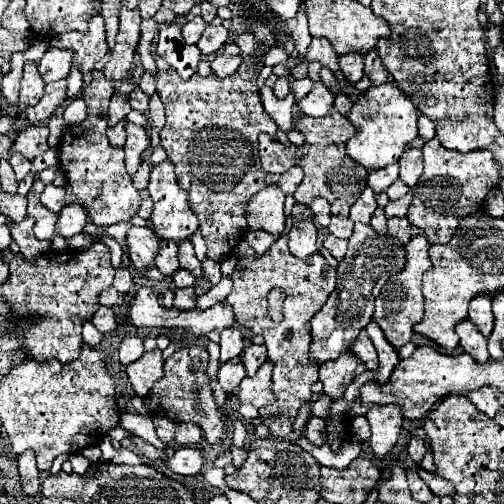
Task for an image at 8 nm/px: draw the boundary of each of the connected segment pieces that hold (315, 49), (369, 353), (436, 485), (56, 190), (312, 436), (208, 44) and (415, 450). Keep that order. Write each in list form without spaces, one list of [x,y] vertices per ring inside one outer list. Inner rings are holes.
[[[312,38],[312,44],[306,52],[306,62],[312,62],[312,60],[318,60],[322,66],[330,68],[330,70],[338,70],[338,56],[336,52],[332,50],[330,42],[326,38]]]
[[[362,330],[362,334],[358,334],[356,342],[352,344],[352,352],[368,366],[368,370],[376,370],[376,368],[380,366],[378,354],[376,354],[376,350],[374,350],[374,344],[372,344],[372,340],[368,338],[368,334],[364,334],[364,330]]]
[[[418,470],[418,474],[420,474],[420,478],[430,486],[430,490],[432,490],[436,496],[454,496],[454,494],[456,494],[454,486],[452,486],[448,480],[440,478],[438,474],[426,472],[426,470]]]
[[[46,184],[40,200],[42,200],[42,204],[44,204],[50,212],[58,214],[58,212],[66,206],[66,190],[64,190],[64,186]]]
[[[312,416],[306,424],[306,430],[304,430],[304,436],[308,442],[312,442],[314,446],[320,446],[326,442],[326,436],[328,436],[328,430],[326,430],[326,422],[322,418],[316,418]]]
[[[206,26],[202,38],[198,40],[196,46],[202,50],[202,54],[210,56],[210,54],[218,52],[226,42],[228,42],[228,30],[224,26]]]
[[[412,436],[410,438],[410,444],[408,444],[408,454],[410,454],[410,458],[418,464],[420,462],[420,458],[426,454],[426,442],[422,440],[422,438],[418,438],[418,436]]]

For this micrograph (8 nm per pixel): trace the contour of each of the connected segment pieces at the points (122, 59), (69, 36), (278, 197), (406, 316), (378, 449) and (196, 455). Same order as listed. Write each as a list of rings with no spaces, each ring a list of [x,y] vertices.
[[[126,6],[120,8],[120,30],[118,30],[116,46],[110,52],[108,64],[104,66],[104,76],[108,80],[120,82],[128,76],[140,40],[140,22],[142,18],[138,10],[130,10]]]
[[[94,14],[88,22],[88,32],[64,32],[52,38],[52,46],[72,48],[74,50],[74,66],[82,70],[84,82],[90,82],[94,64],[108,52],[106,30],[102,14]]]
[[[268,186],[252,198],[246,206],[248,210],[248,224],[252,230],[264,230],[274,236],[282,234],[286,228],[284,216],[284,192],[278,186]]]
[[[424,234],[414,236],[408,244],[406,244],[406,262],[404,262],[404,270],[400,270],[398,274],[394,274],[384,288],[380,290],[378,298],[376,298],[376,308],[374,308],[374,320],[376,324],[384,330],[388,342],[394,348],[400,348],[402,344],[406,344],[412,336],[412,326],[416,322],[420,322],[422,314],[424,314],[424,296],[422,296],[422,276],[426,270],[432,268],[430,256],[428,256],[428,240]]]
[[[382,404],[374,406],[366,412],[366,418],[372,428],[370,448],[378,458],[384,458],[392,452],[398,434],[402,430],[402,412],[396,404]]]
[[[184,446],[184,448],[178,448],[174,452],[172,458],[166,460],[168,468],[176,474],[182,474],[182,476],[190,476],[190,474],[198,474],[202,464],[204,464],[204,456],[198,448],[190,448],[190,446]]]

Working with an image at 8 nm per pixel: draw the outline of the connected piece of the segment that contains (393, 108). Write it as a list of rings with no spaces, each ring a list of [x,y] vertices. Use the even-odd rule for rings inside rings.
[[[380,84],[368,88],[346,114],[356,132],[346,142],[346,154],[366,170],[382,170],[388,164],[398,162],[408,142],[418,136],[418,110],[410,98],[394,84]]]

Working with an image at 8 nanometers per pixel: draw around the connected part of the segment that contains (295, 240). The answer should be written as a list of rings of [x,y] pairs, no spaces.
[[[312,220],[294,222],[294,226],[288,232],[290,252],[296,258],[308,258],[310,254],[314,254],[318,250],[316,236],[318,236],[318,232],[316,232],[316,226],[312,224]]]

